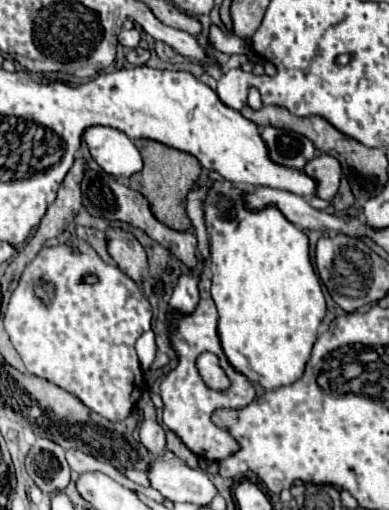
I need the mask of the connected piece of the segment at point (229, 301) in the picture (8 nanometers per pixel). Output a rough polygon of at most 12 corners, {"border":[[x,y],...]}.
{"border":[[204,199],[230,365],[292,385],[326,315],[308,237],[276,207]]}

